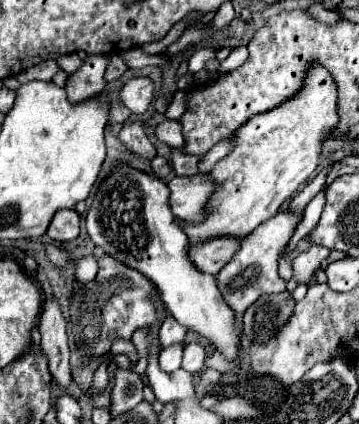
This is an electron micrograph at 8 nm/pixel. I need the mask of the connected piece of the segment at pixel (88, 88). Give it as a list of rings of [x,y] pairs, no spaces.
[[[89,55],[83,65],[67,75],[67,97],[71,103],[81,103],[105,89],[105,73],[107,57],[105,55]]]

